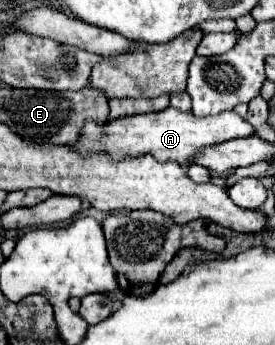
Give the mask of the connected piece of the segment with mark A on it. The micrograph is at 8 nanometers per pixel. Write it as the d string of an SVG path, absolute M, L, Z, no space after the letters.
M169 106L161 112L139 114L133 118L119 118L117 122L107 122L103 126L93 126L93 122L87 122L81 134L81 142L73 144L73 148L81 150L81 154L103 152L113 158L123 158L125 154L129 156L151 154L159 162L175 160L181 166L187 166L189 162L193 162L195 154L203 148L209 148L227 140L235 140L235 138L253 136L253 134L255 134L255 128L233 110L221 112L217 116L197 118L191 112L181 112Z

